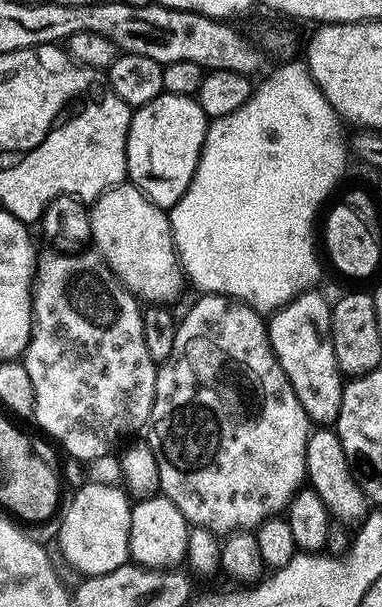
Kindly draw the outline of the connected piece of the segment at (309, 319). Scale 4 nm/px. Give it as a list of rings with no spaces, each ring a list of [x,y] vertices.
[[[311,289],[278,308],[268,319],[270,344],[300,401],[306,416],[315,424],[330,425],[340,413],[344,375],[338,368],[333,349],[331,300]]]

